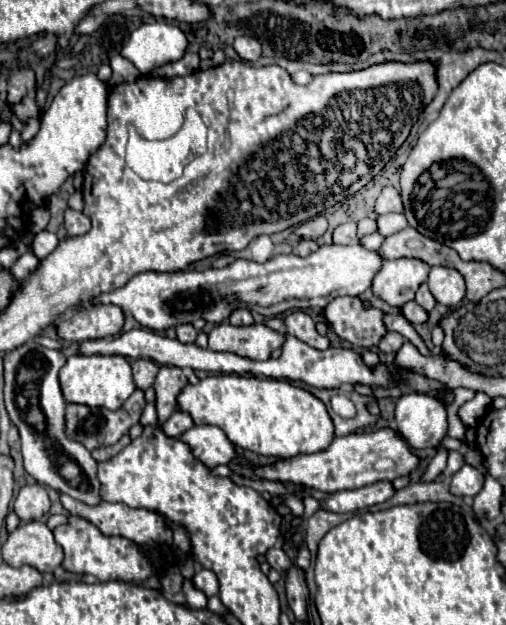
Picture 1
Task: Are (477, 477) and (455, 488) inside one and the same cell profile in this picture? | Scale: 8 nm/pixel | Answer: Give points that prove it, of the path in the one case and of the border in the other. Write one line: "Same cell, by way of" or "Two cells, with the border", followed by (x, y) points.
Same cell, by way of (468, 477)

